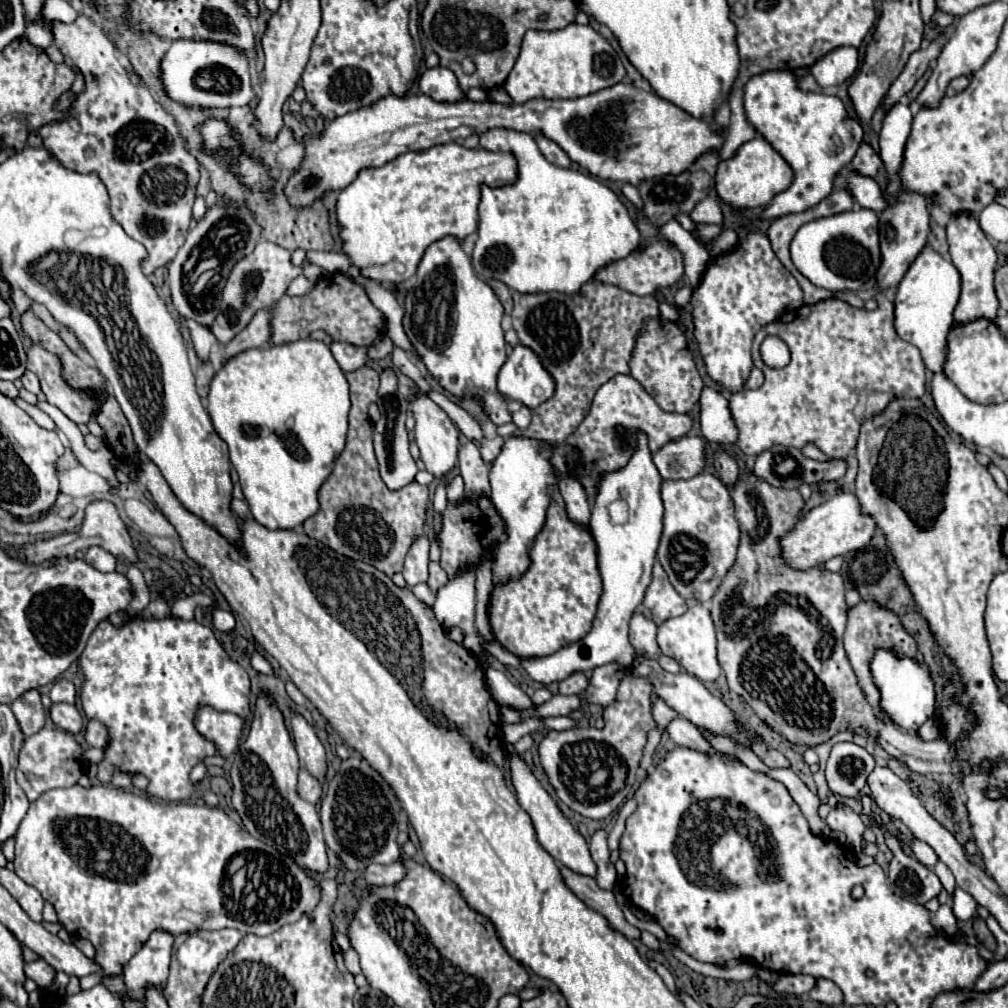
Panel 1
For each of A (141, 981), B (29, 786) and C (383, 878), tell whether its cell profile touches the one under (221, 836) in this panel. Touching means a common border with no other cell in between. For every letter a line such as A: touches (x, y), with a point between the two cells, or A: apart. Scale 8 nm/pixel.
A: touches (145, 942)
B: touches (52, 788)
C: apart

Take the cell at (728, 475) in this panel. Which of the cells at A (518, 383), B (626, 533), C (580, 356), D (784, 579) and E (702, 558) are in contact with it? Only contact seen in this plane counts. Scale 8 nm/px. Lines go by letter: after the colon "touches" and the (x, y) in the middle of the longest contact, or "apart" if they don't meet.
A: apart
B: apart
C: apart
D: touches (736, 482)
E: touches (722, 482)

